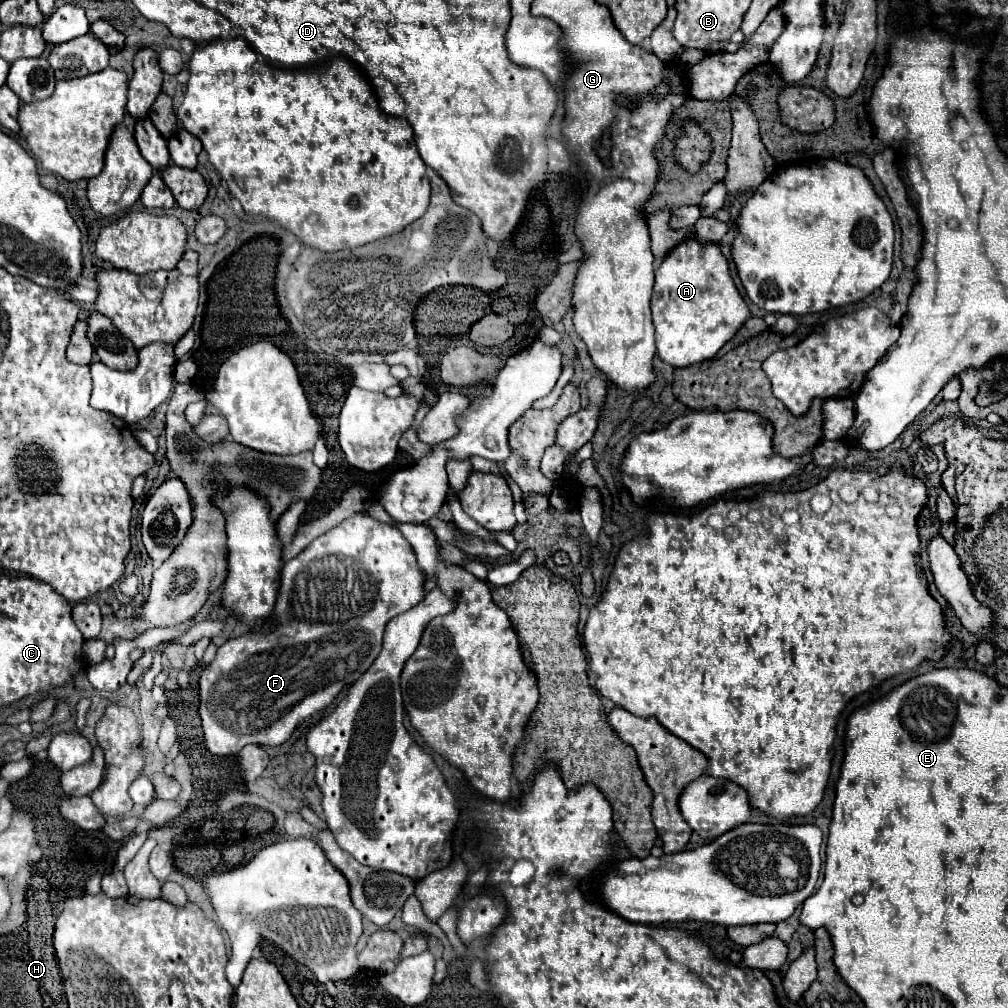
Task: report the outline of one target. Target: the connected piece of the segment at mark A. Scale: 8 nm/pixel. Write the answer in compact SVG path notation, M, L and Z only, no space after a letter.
M691 236L669 250L655 270L651 312L657 354L673 368L713 358L749 318L749 308L731 280L729 262L719 244L697 236Z

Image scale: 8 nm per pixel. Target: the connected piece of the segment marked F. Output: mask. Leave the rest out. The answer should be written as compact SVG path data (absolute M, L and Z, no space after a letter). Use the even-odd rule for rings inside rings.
M357 512L357 514L349 516L339 526L331 528L327 534L315 538L299 556L295 556L293 560L289 560L283 566L281 586L279 586L277 604L275 604L275 612L273 612L275 624L265 624L263 628L251 630L251 632L247 632L241 638L227 640L217 650L217 656L215 656L213 664L209 664L203 670L203 674L199 678L199 688L201 688L201 708L199 708L199 714L201 714L201 722L203 722L207 750L211 754L215 754L215 756L233 756L233 754L237 754L247 744L259 744L259 746L279 746L279 744L283 744L291 736L291 732L295 730L295 726L301 720L305 720L307 716L311 716L317 710L323 710L325 706L329 706L345 686L353 684L359 676L365 674L365 670L373 664L373 660L377 658L377 654L381 650L381 640L383 640L385 624L391 618L407 612L409 608L413 608L417 602L423 600L423 596L425 596L425 592L423 592L423 580L425 578L423 578L423 572L417 566L415 552L409 546L409 542L403 540L401 532L397 528L389 526L389 524L383 524L383 522L379 522L379 520L363 514L363 512Z

